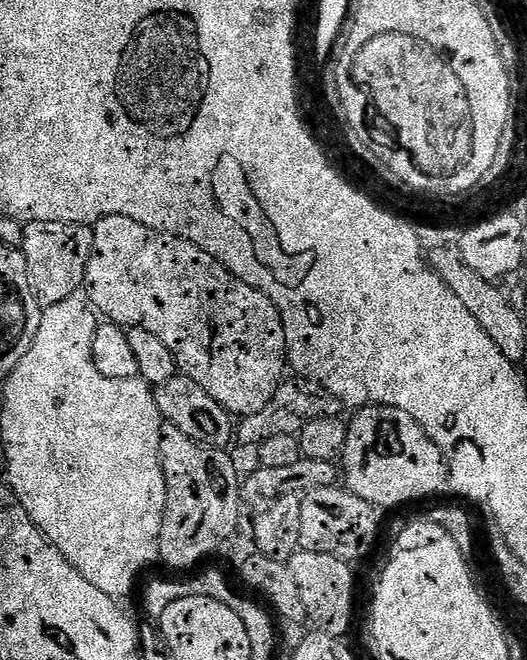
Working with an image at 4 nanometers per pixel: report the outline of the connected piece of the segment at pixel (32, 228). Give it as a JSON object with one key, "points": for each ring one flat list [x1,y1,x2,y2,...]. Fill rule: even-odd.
{"points":[[34,222,23,225,22,231,24,231,22,251,32,271,32,283,36,285,41,305,57,304,77,295,85,287,86,270,90,262,90,254,94,250,92,228,87,224,75,224,74,222]]}

